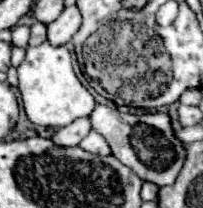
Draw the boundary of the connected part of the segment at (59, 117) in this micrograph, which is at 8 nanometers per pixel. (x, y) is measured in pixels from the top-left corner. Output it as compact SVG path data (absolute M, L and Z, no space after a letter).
M44 42L36 48L28 48L26 58L18 66L20 96L30 122L48 128L62 128L82 116L90 116L94 108L94 96L80 84L72 70L72 58L66 46L50 46Z

